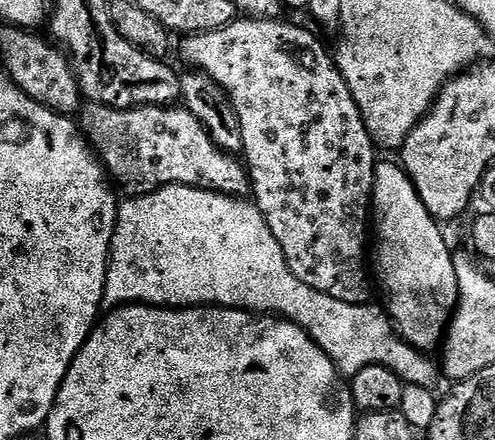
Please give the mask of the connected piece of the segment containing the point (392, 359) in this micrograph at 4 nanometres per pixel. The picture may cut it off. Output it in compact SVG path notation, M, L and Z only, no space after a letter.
M164 186L149 194L125 197L119 203L108 264L108 284L104 289L104 306L119 308L133 304L169 308L231 306L234 310L286 318L302 327L315 340L318 348L322 348L322 352L326 352L336 363L341 375L351 376L371 366L388 366L390 372L397 374L407 385L439 391L441 367L437 363L435 366L428 359L431 357L423 351L405 342L381 307L379 310L373 304L346 304L310 288L310 284L302 284L302 280L292 274L290 264L286 264L282 244L274 240L274 232L270 232L270 224L266 224L255 201L240 196L219 194L197 186Z

